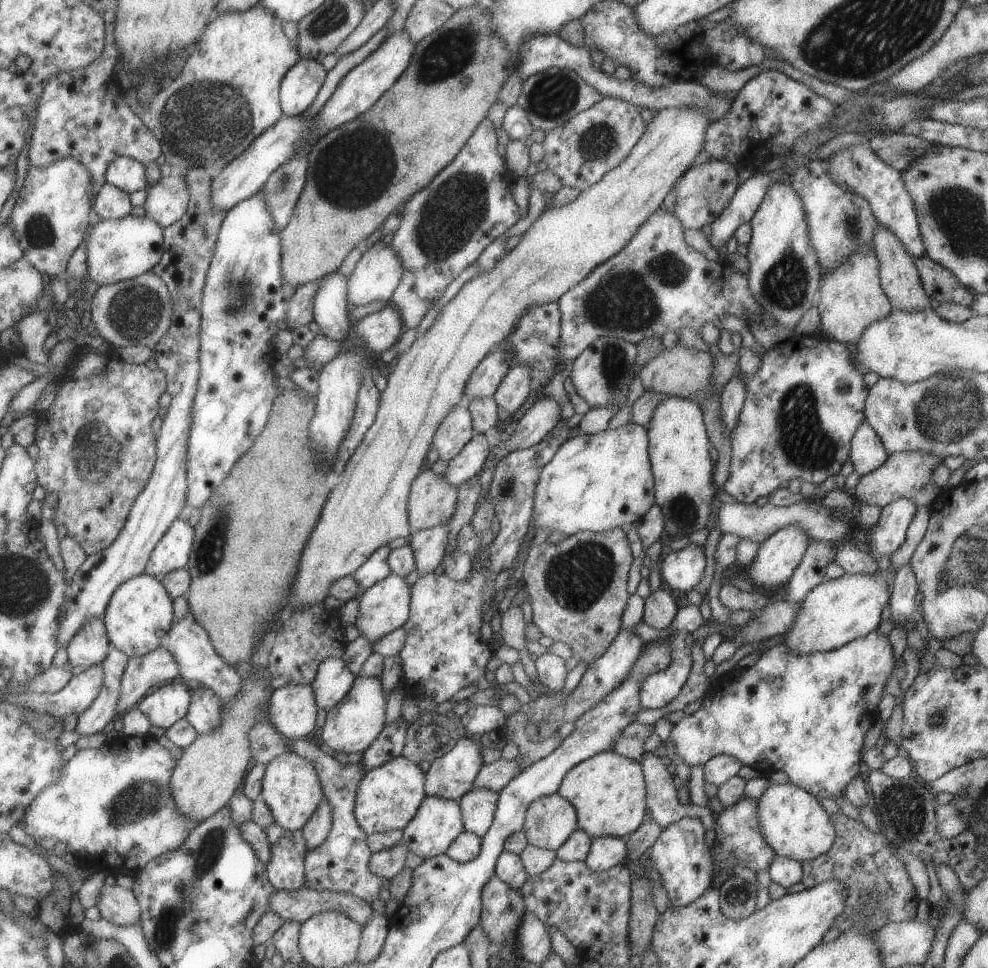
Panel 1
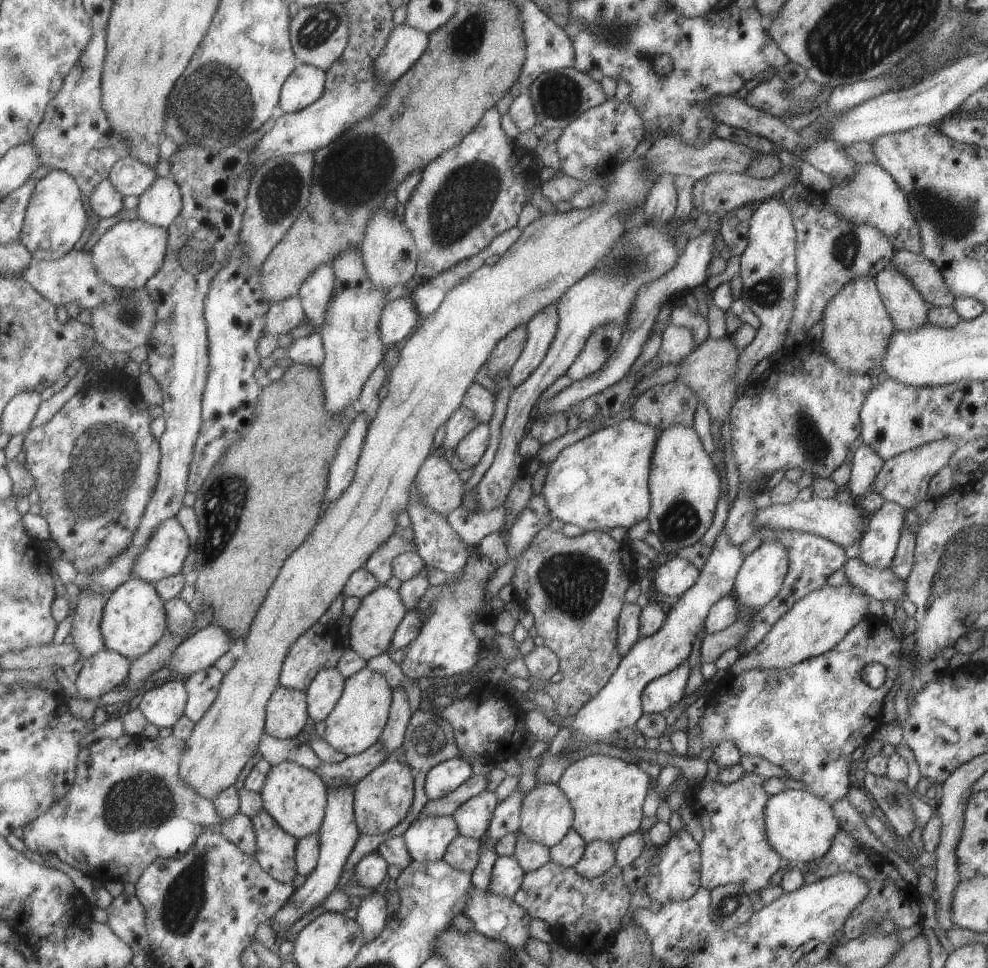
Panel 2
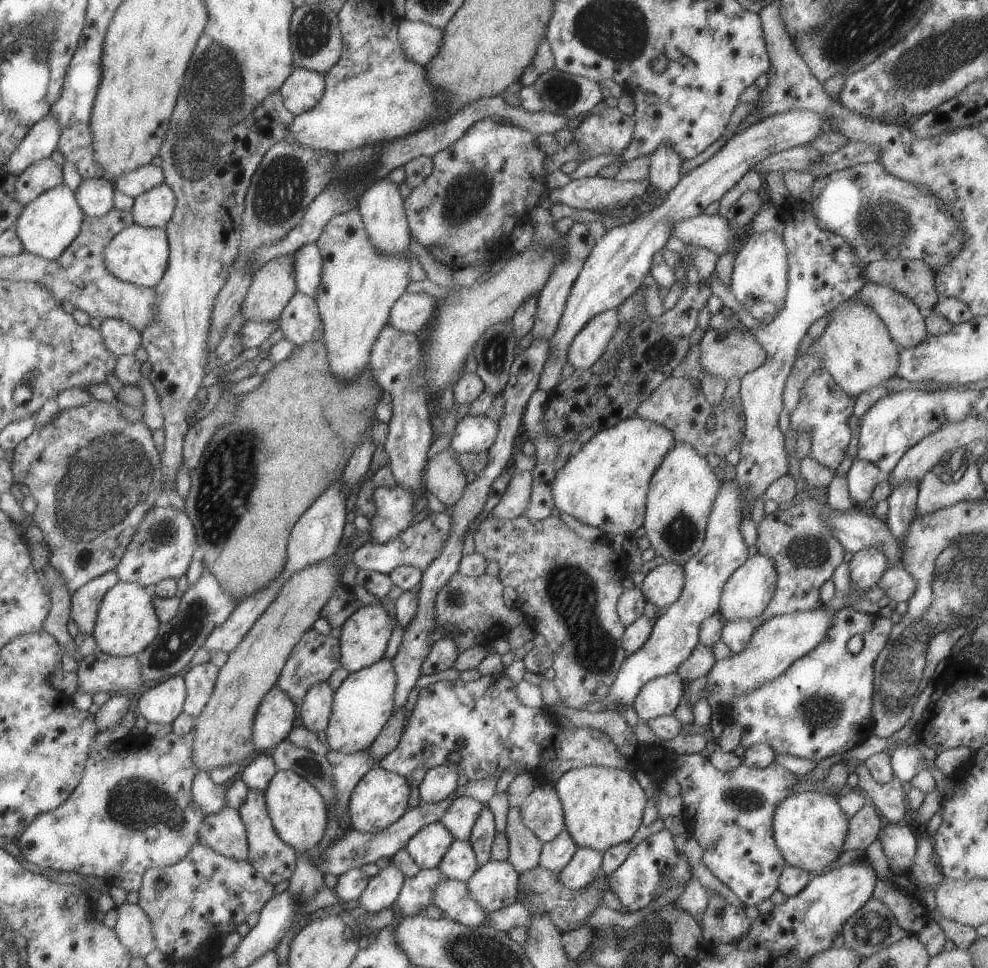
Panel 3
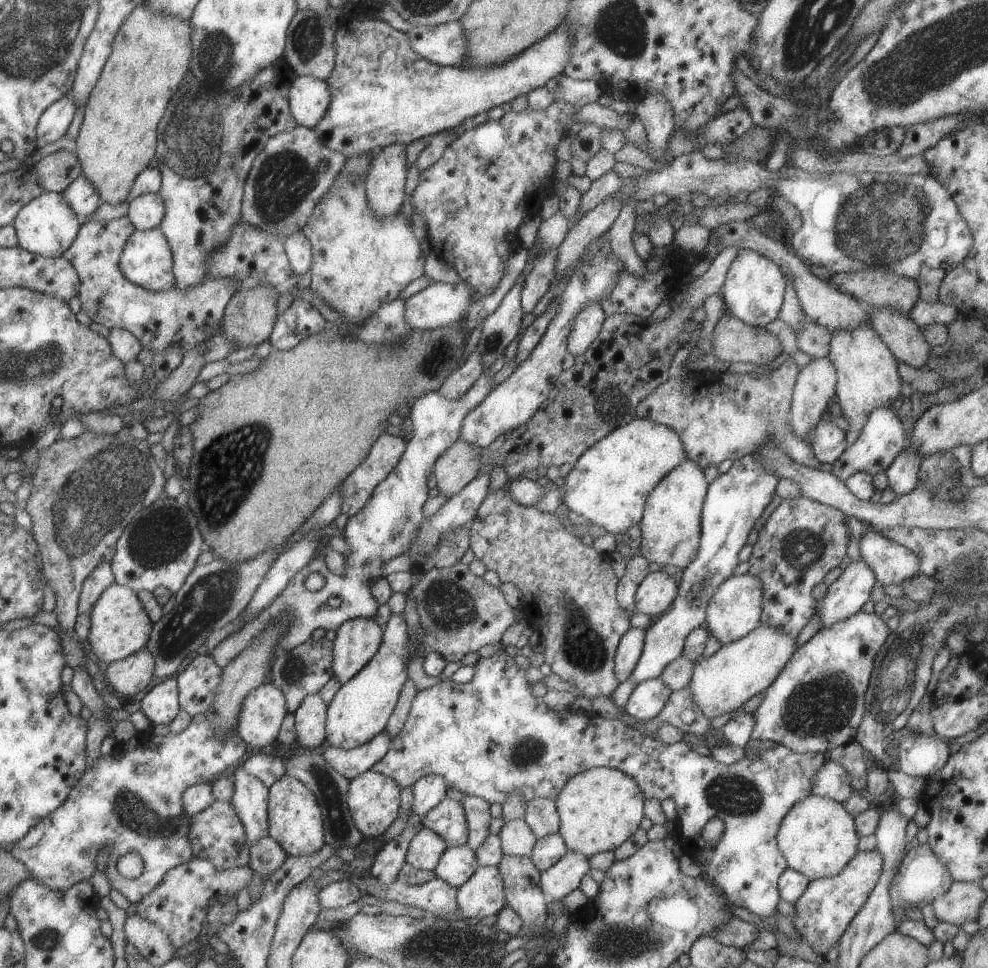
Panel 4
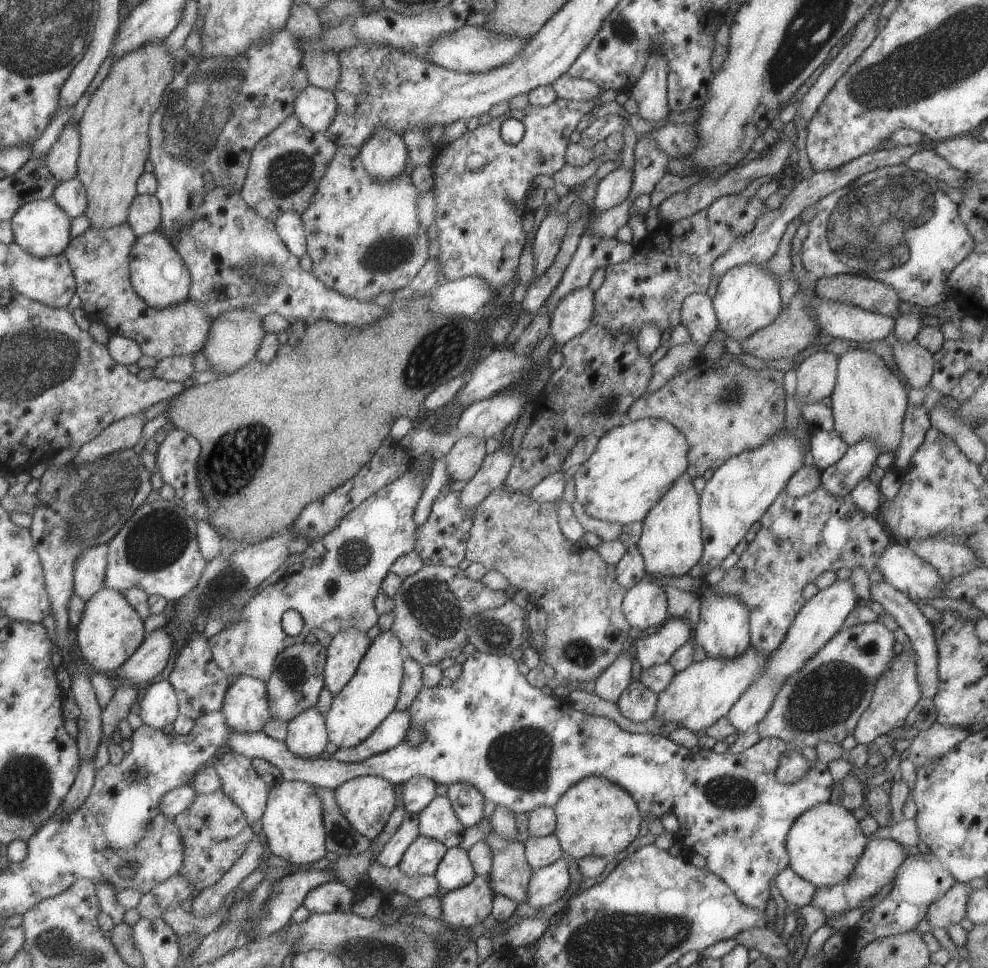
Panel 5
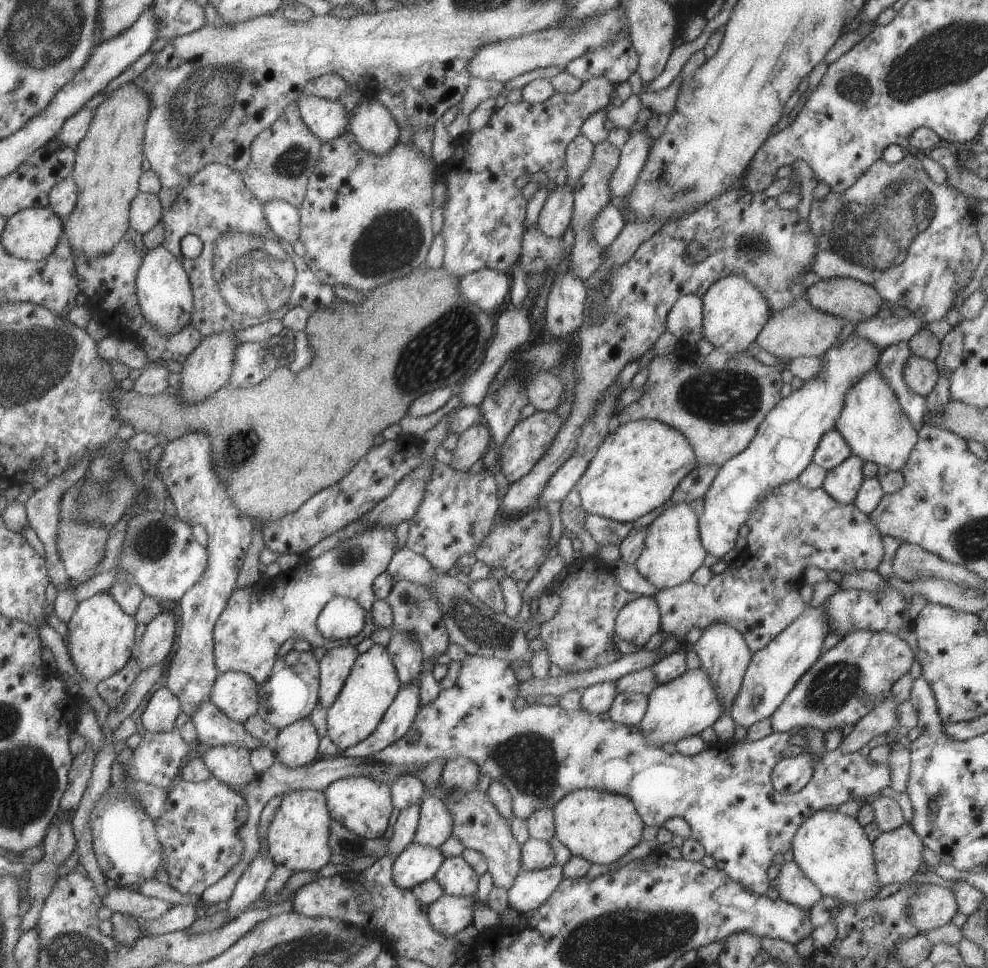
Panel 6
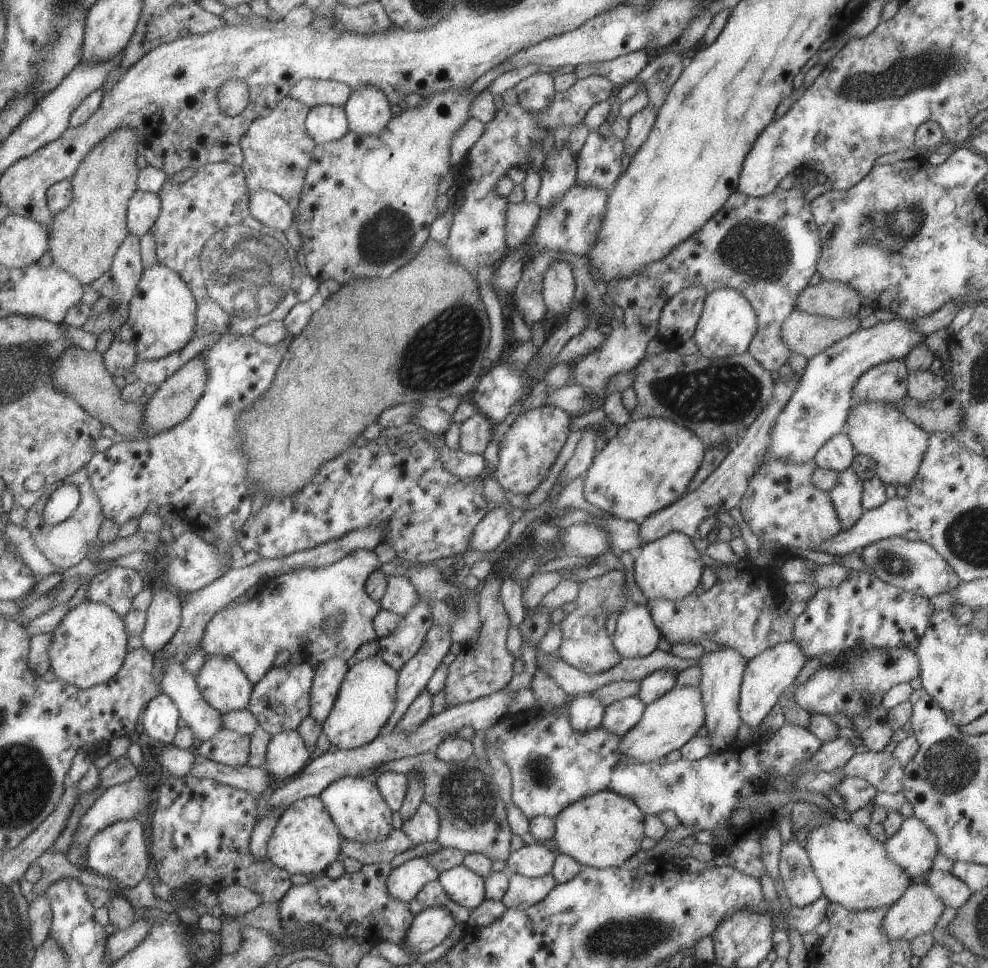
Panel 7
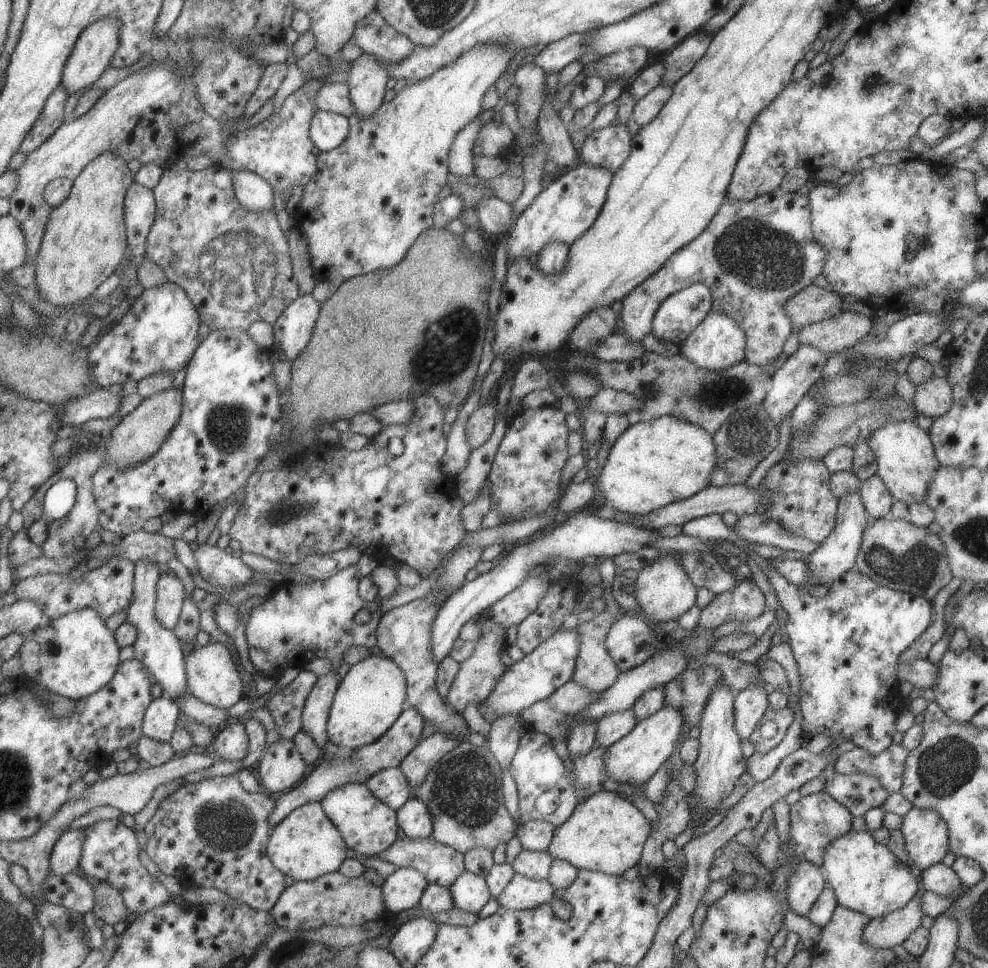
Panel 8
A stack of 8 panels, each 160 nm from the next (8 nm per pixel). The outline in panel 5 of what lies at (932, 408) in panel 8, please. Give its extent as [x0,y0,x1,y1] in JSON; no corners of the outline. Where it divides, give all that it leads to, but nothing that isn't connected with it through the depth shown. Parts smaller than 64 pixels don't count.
[886,336,934,389]

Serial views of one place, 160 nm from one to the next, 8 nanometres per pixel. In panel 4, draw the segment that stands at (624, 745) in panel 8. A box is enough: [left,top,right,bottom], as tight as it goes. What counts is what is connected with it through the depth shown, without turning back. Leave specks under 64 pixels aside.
[686,624,797,721]

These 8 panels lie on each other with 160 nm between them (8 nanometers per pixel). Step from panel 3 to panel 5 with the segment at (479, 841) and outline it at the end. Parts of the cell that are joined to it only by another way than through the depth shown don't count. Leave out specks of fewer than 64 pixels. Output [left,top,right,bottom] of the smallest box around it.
[445,784,484,828]

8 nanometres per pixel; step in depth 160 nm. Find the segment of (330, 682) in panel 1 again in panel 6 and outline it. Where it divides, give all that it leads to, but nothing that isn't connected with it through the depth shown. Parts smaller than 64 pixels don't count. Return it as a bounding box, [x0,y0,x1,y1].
[271,718,320,767]

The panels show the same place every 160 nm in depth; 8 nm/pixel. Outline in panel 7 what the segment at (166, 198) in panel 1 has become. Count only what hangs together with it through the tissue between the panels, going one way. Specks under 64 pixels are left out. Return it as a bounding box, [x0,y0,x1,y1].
[128,189,160,236]

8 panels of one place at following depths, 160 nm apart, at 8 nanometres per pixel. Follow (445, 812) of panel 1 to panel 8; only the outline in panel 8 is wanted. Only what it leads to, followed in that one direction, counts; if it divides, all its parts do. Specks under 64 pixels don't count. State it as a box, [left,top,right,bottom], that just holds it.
[382,867,427,914]

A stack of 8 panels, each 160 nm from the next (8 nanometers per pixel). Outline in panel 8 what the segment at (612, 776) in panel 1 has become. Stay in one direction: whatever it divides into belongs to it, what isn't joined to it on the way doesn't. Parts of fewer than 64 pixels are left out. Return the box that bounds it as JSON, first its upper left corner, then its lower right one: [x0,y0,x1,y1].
[548,791,650,876]

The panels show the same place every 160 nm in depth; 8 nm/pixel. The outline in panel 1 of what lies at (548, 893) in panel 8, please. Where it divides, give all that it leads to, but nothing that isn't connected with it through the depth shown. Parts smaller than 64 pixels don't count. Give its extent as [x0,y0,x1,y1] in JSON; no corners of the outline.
[584,836,625,873]

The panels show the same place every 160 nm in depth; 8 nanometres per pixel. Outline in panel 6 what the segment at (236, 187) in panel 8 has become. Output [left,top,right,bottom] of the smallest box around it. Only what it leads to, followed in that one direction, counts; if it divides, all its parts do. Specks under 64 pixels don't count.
[262,199,300,245]

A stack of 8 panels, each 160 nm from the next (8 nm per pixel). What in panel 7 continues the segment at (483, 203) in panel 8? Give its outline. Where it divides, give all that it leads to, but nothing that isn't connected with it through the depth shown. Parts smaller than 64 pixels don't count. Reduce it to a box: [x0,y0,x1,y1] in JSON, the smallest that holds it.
[505,203,540,250]

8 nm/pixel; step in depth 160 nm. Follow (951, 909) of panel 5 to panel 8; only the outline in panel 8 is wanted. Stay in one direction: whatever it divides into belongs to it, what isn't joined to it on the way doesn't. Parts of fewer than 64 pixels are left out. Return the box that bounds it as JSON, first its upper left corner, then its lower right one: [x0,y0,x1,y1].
[860,896,920,949]

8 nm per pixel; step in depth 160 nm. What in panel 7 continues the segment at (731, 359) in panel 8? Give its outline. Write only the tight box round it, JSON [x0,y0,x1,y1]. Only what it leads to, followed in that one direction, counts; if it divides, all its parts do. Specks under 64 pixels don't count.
[692,288,755,358]

